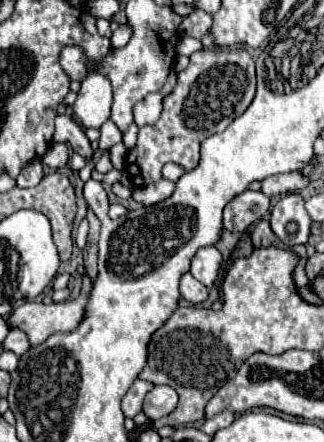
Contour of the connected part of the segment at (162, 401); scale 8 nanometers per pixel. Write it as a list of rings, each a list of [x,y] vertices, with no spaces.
[[[157,385],[153,387],[147,397],[145,397],[145,403],[143,403],[143,413],[155,421],[155,419],[161,419],[165,415],[169,415],[175,407],[177,407],[177,401],[179,401],[179,395],[173,387],[169,385]]]

